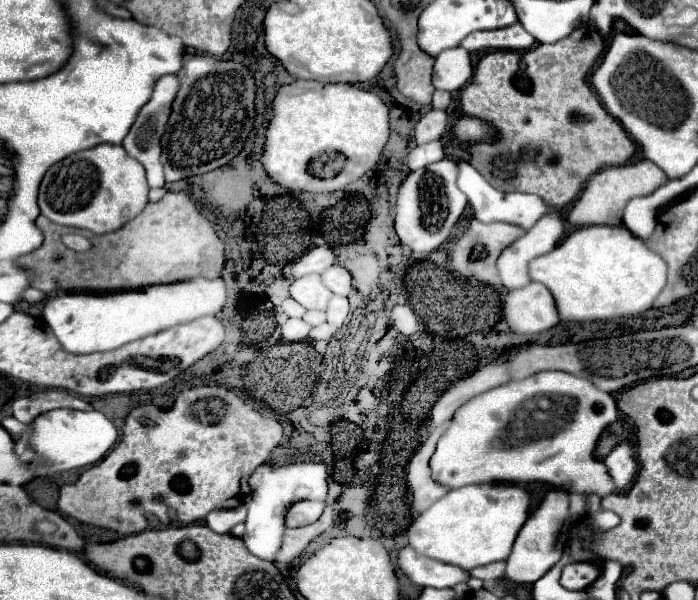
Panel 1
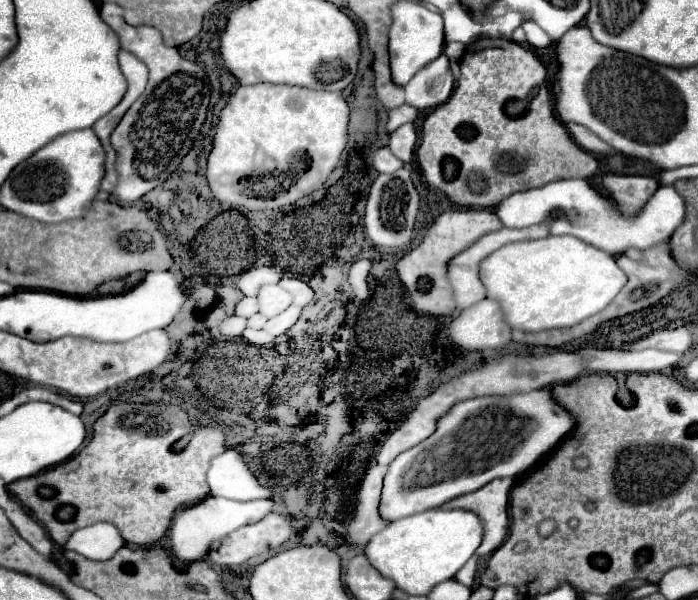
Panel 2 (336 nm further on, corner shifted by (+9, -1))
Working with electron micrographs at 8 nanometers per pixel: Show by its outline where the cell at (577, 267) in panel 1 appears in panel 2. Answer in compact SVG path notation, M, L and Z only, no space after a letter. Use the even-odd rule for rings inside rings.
M547 236L495 250L481 264L481 280L487 286L487 298L499 300L511 328L541 332L575 326L607 308L627 284L627 274L605 250L575 236Z

